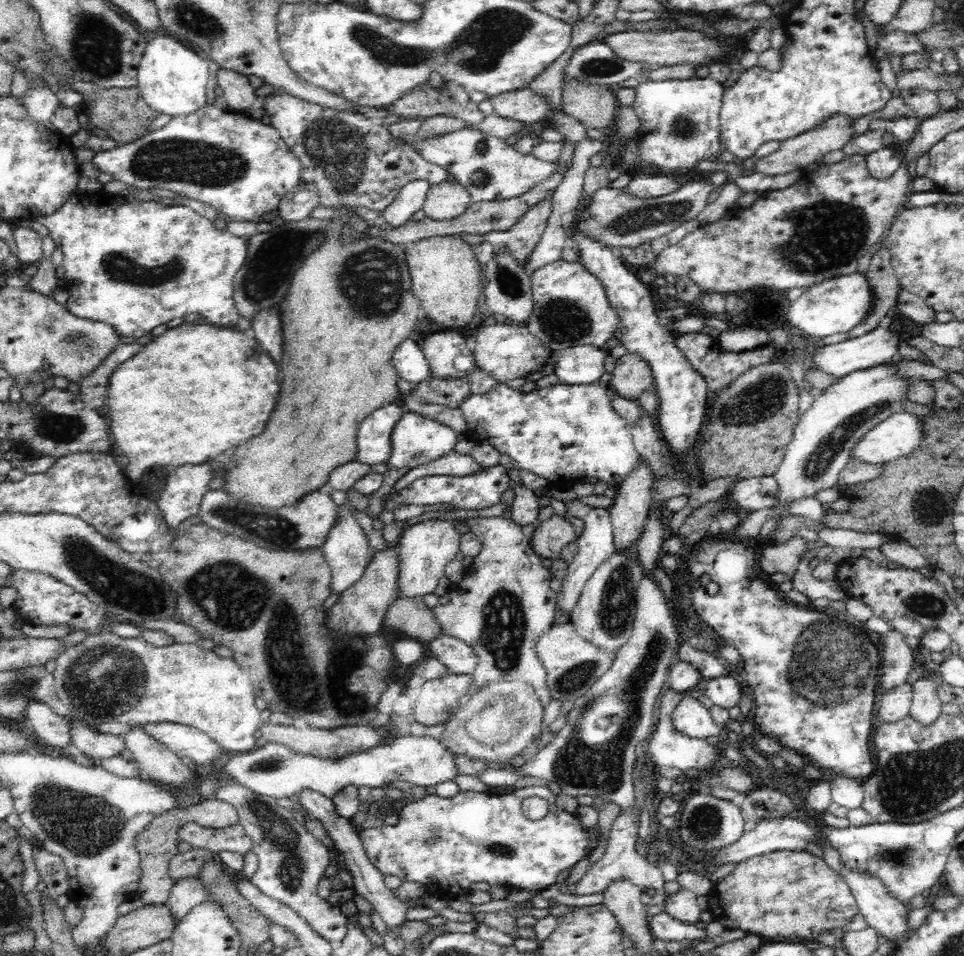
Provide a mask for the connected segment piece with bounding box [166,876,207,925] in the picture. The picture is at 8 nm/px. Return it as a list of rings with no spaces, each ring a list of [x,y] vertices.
[[[189,876],[175,880],[166,905],[177,925],[194,906],[206,900],[205,887],[201,879]]]

